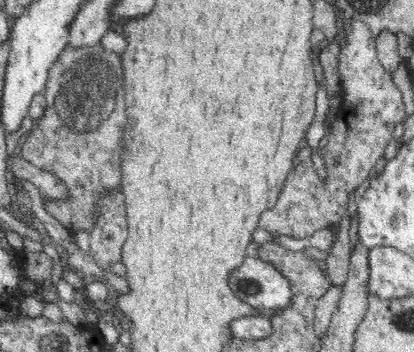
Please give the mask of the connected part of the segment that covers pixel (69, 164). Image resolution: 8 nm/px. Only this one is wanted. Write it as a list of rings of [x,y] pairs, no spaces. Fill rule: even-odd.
[[[100,44],[83,48],[67,48],[49,70],[44,88],[47,100],[44,120],[48,134],[27,133],[17,150],[28,163],[43,168],[57,176],[67,188],[69,197],[61,201],[46,201],[44,208],[68,230],[90,230],[94,226],[96,200],[108,190],[121,190],[120,168],[122,168],[122,128],[126,126],[126,104],[124,104],[124,75],[121,55],[106,51]]]

